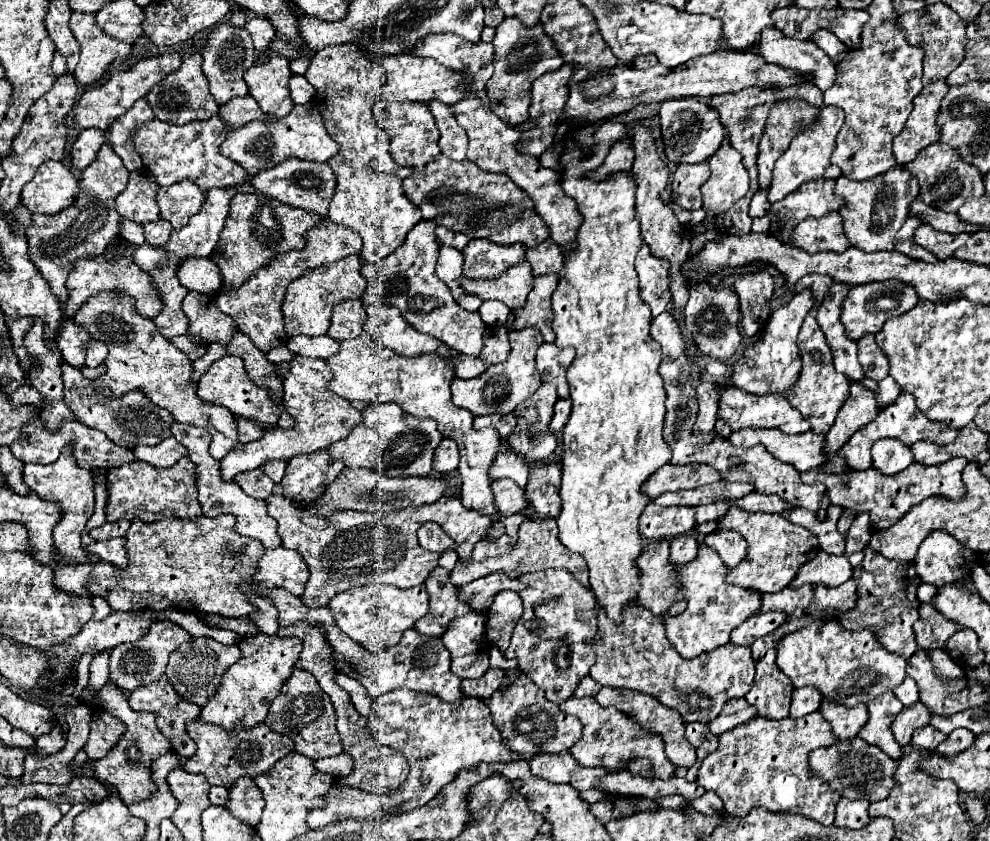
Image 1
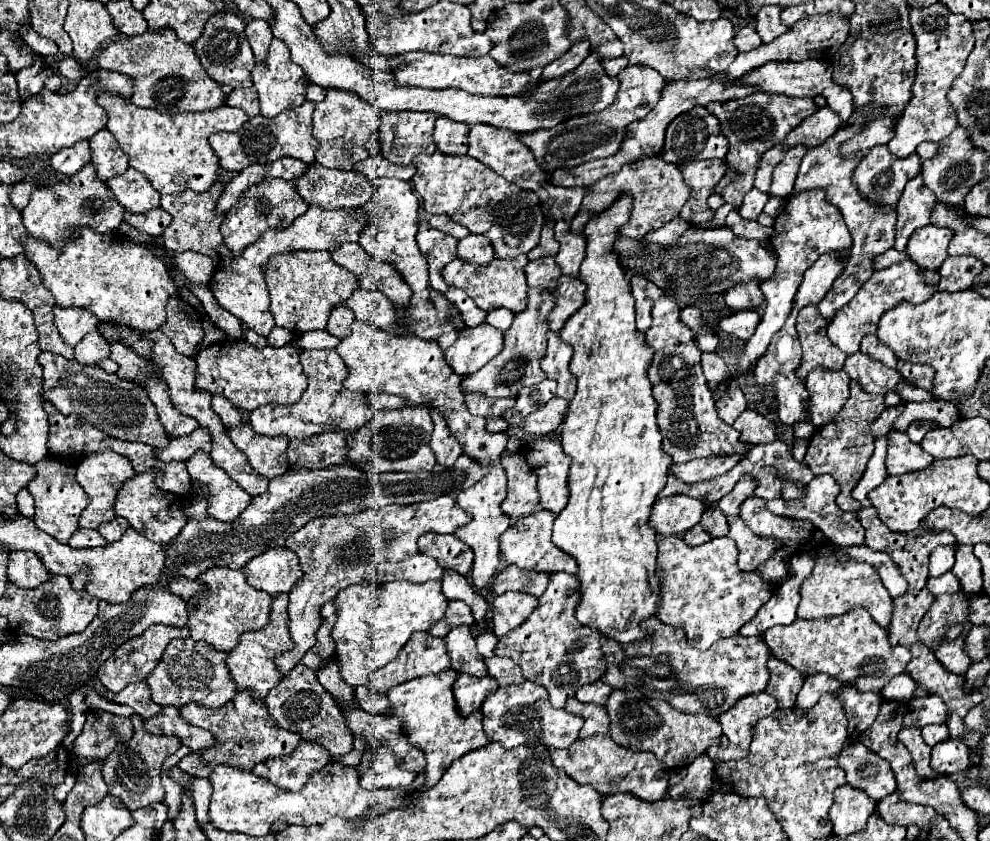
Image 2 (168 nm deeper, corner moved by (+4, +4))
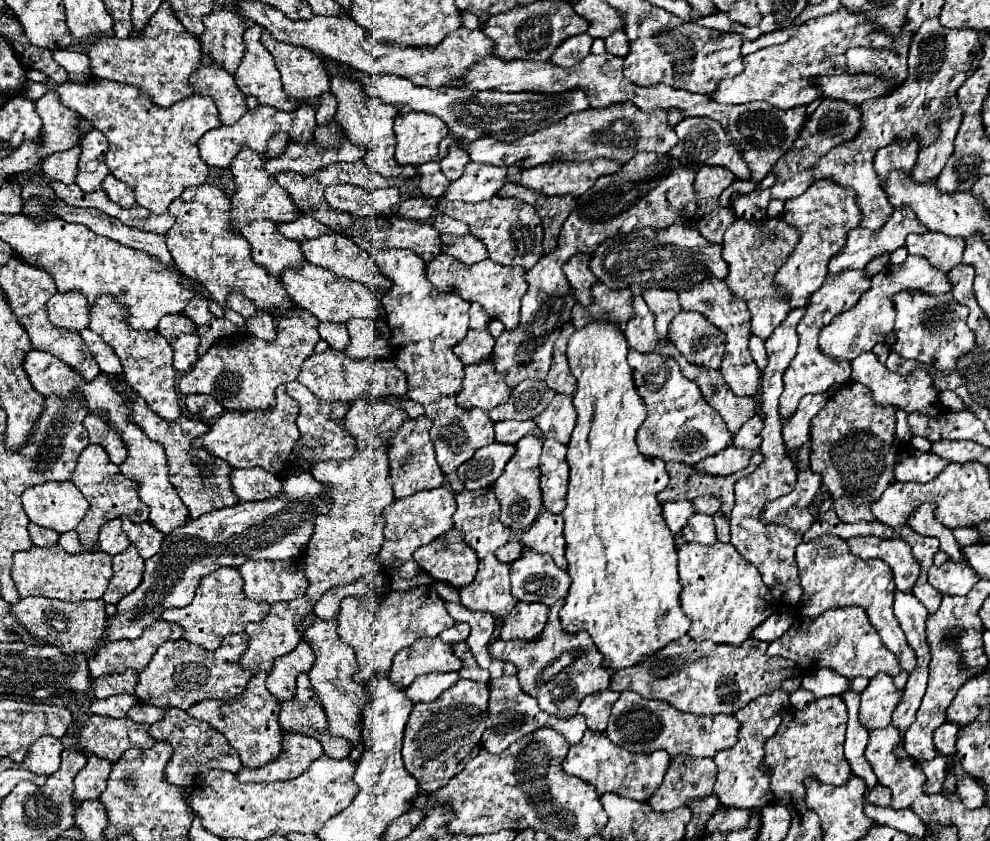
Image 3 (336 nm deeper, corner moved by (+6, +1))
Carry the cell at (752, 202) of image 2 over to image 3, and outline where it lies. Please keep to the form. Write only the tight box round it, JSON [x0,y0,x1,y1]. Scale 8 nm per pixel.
[730,189,770,221]

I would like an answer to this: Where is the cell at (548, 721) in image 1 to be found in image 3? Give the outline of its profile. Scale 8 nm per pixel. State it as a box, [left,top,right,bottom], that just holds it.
[482,659,586,753]

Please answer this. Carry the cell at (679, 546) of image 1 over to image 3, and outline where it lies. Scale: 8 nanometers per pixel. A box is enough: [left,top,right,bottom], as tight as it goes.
[682,515,716,545]

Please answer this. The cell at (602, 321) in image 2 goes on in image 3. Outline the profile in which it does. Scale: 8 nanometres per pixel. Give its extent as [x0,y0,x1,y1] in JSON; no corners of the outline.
[560,323,690,671]

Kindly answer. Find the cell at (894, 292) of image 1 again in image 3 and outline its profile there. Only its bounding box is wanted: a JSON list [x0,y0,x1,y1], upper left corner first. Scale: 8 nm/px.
[820,255,952,361]

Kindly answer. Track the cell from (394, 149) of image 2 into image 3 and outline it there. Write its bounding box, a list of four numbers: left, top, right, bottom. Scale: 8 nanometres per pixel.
[394,113,448,165]

